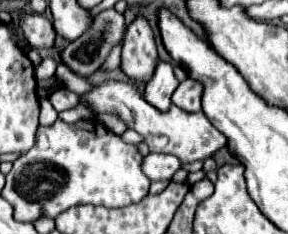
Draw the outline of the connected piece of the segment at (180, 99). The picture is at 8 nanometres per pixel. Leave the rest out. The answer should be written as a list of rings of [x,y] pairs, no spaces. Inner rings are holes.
[[[188,77],[178,85],[176,93],[172,95],[172,103],[182,107],[184,111],[200,111],[202,93],[204,93],[204,87],[196,79]]]

